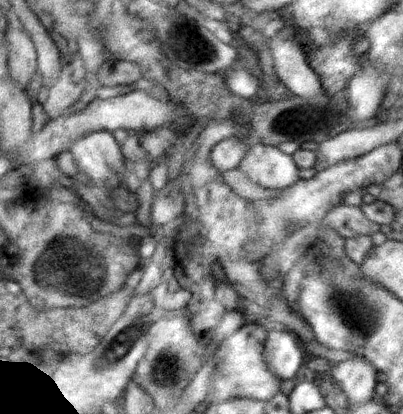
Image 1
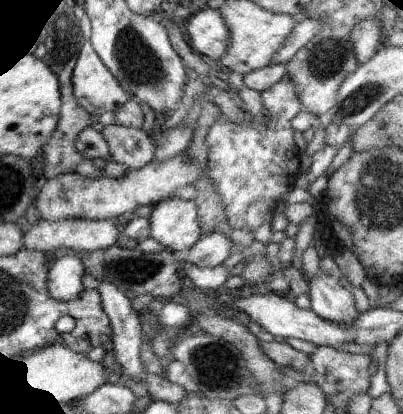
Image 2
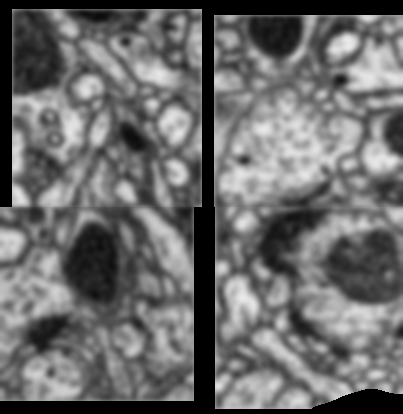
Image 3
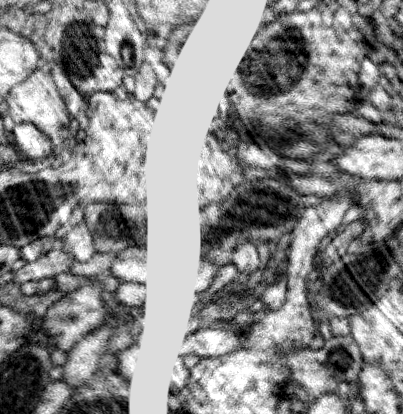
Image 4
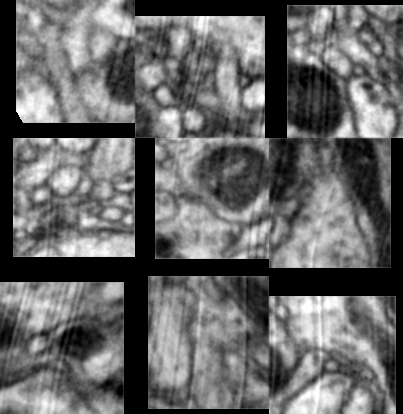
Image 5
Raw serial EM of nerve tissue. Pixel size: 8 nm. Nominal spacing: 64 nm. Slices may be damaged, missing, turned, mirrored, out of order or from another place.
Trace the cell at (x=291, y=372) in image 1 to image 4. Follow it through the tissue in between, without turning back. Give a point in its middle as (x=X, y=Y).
(x=32, y=142)

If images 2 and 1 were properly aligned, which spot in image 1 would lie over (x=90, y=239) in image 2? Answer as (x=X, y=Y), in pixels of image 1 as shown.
(x=345, y=141)

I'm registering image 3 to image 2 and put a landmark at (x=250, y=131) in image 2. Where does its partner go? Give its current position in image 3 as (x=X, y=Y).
(x=297, y=133)

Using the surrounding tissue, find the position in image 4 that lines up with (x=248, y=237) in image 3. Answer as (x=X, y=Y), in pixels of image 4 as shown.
(x=266, y=150)

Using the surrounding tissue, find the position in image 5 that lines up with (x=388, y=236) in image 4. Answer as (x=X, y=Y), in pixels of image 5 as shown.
(x=234, y=302)

